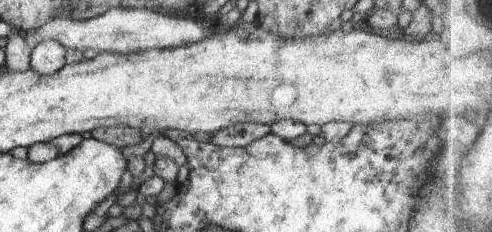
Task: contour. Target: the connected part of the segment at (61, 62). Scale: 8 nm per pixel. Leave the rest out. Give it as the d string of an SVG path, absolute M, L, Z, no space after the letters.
M57 41L40 42L30 54L30 69L37 74L56 73L66 65L66 50Z

